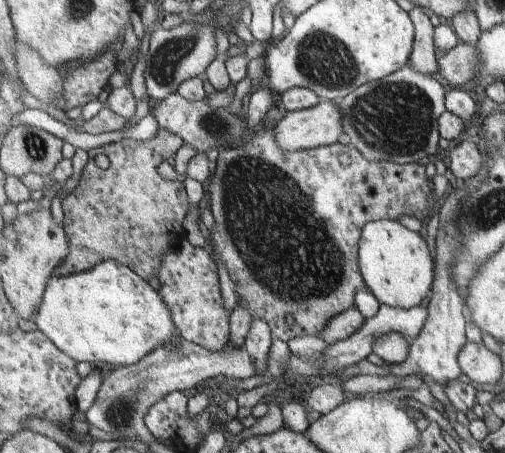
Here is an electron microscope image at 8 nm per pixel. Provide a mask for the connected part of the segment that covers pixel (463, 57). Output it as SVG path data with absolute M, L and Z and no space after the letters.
M459 42L451 51L439 53L438 73L454 87L469 84L478 68L478 49L474 45Z

